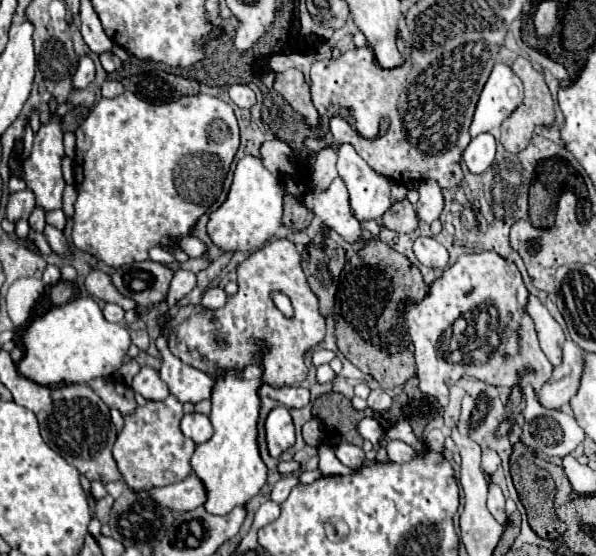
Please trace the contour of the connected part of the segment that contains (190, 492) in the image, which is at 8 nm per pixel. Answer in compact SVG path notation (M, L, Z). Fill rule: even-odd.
M195 474L187 476L185 480L177 484L151 488L151 490L139 490L137 494L141 498L153 498L159 506L169 508L173 512L189 512L203 506L205 502L205 488Z

